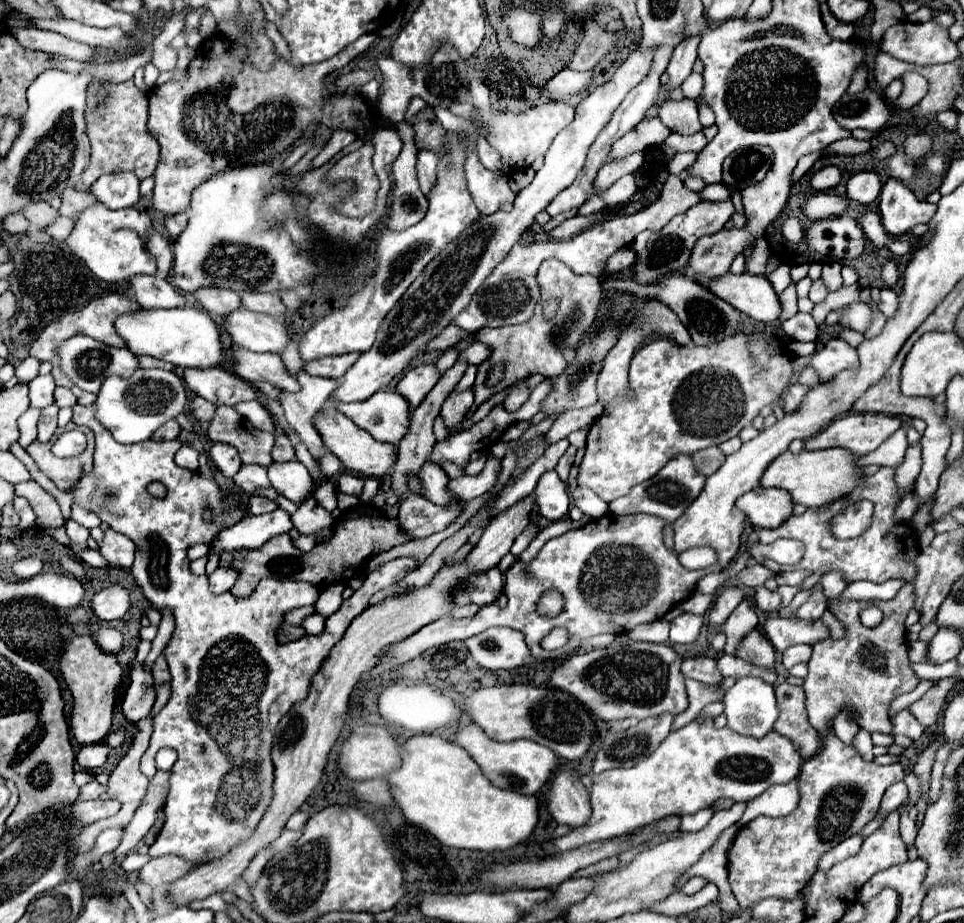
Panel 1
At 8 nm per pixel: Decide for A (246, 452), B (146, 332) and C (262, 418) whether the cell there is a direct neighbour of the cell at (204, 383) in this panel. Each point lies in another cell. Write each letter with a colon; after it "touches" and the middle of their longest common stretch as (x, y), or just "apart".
A: touches (225, 404)
B: touches (201, 368)
C: touches (246, 400)

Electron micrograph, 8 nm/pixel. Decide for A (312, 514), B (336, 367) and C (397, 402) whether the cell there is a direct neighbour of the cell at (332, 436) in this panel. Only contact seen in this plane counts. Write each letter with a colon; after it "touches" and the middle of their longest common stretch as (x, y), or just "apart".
A: apart
B: apart
C: touches (361, 427)

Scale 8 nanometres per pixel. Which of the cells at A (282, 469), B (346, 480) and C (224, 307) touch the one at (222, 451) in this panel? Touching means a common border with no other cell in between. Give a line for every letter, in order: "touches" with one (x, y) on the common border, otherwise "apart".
A: apart
B: apart
C: apart

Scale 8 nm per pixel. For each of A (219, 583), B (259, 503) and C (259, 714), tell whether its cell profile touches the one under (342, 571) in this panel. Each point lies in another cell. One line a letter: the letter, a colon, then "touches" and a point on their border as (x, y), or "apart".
A: touches (236, 571)
B: apart
C: touches (278, 579)

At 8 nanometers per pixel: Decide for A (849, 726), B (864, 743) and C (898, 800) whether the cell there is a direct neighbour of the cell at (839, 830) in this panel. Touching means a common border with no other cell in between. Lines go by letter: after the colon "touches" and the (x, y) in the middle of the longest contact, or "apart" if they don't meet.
A: touches (840, 739)
B: touches (860, 754)
C: touches (884, 794)

